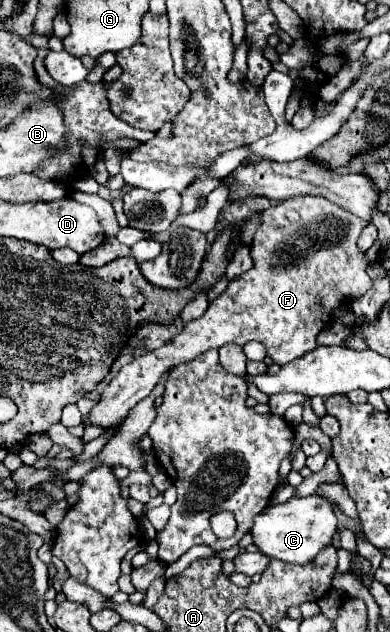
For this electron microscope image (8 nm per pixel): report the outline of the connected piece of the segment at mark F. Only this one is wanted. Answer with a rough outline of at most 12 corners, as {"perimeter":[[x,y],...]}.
{"perimeter":[[320,196],[262,212],[254,266],[88,412],[124,420],[166,370],[258,340],[276,364],[372,278],[366,222]]}

